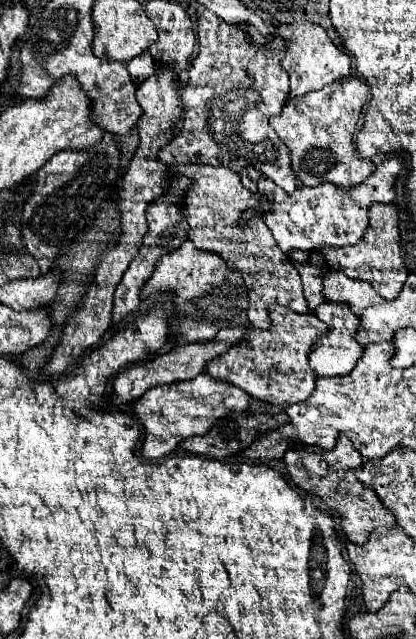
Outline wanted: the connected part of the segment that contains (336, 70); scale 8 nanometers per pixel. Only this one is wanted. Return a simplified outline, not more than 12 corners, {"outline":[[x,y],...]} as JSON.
{"outline":[[308,20],[280,24],[290,98],[342,76],[350,56]]}

